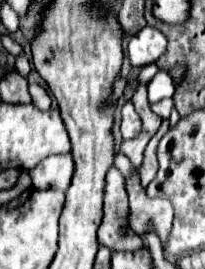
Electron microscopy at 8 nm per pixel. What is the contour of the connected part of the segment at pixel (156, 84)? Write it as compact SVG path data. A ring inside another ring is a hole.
M159 72L153 76L149 82L149 100L159 102L163 98L173 98L175 94L175 84L167 72Z

